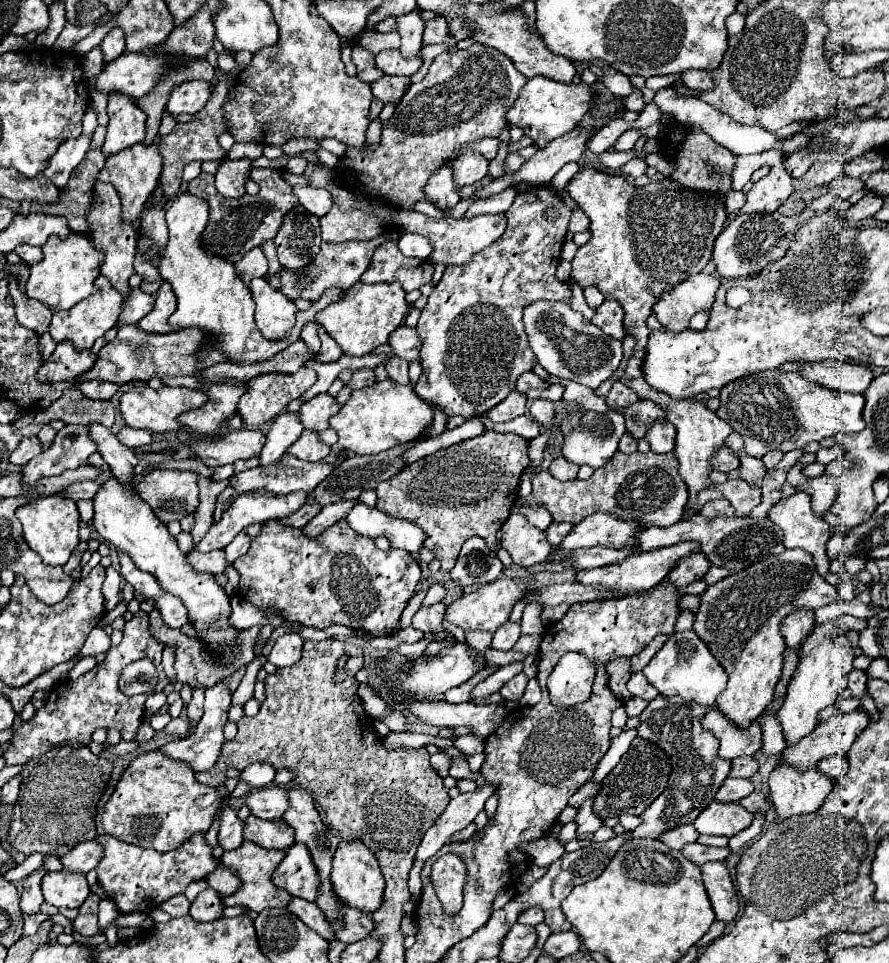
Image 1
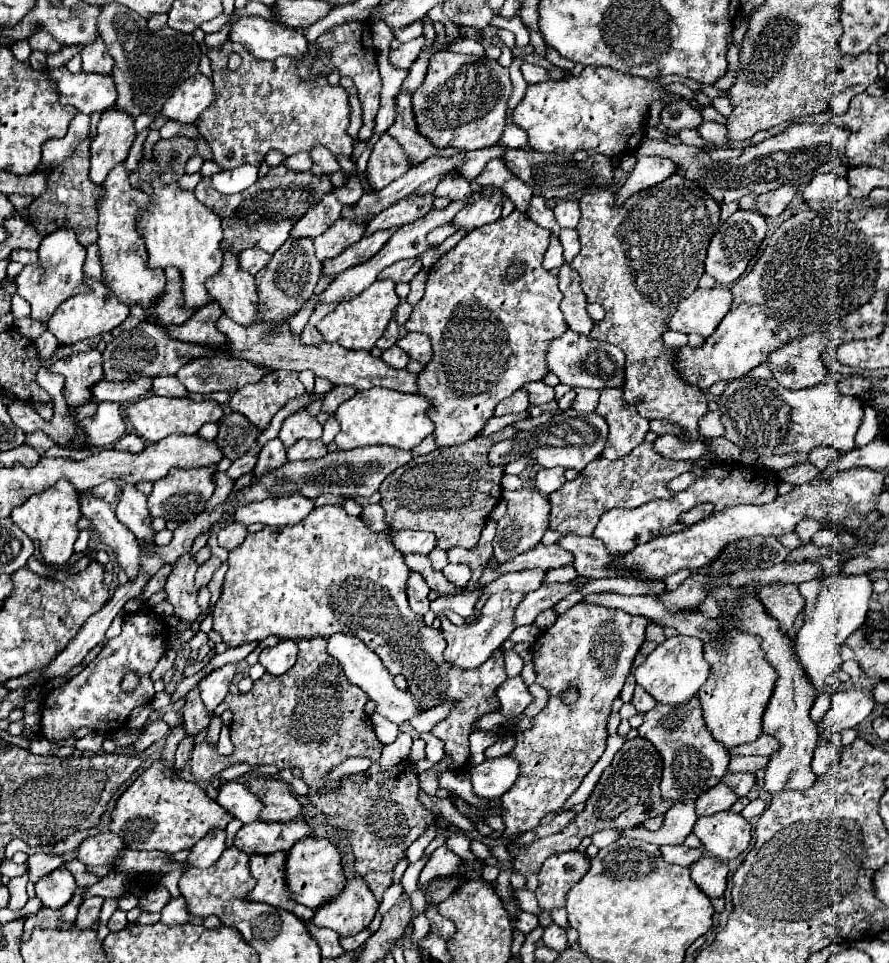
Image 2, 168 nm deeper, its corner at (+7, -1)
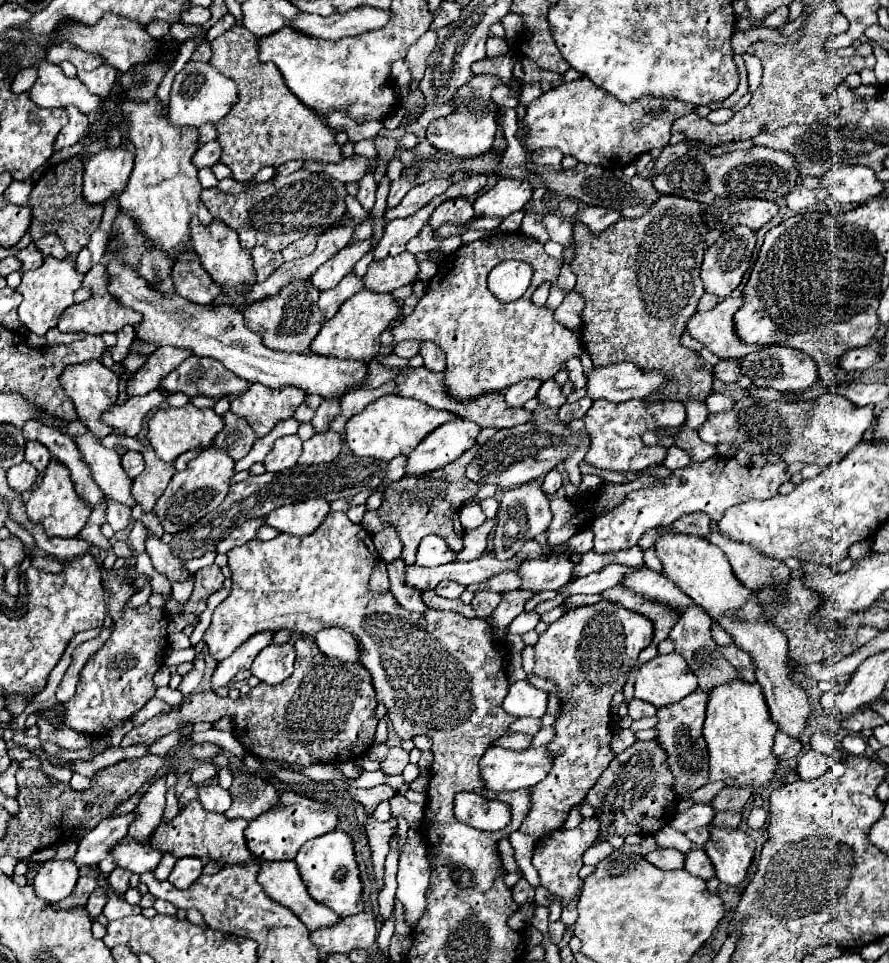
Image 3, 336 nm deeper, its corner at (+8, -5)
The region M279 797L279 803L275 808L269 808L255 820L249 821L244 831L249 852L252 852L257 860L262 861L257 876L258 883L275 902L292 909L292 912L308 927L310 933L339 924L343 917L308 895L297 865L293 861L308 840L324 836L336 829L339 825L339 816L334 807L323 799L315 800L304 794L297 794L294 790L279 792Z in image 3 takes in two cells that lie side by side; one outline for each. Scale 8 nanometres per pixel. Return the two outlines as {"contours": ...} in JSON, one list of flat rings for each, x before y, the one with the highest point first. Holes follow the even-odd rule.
{"contours":[[[295,791,279,792,279,803,264,814,249,821,244,831,249,852,262,862,293,861,302,845,318,836,324,836,339,825,334,807,323,799,313,799]],[[294,861,261,862,257,880,270,898,292,909,292,912,308,927,310,933,339,924,343,919,337,912,324,904,319,904,308,895,308,890]]]}

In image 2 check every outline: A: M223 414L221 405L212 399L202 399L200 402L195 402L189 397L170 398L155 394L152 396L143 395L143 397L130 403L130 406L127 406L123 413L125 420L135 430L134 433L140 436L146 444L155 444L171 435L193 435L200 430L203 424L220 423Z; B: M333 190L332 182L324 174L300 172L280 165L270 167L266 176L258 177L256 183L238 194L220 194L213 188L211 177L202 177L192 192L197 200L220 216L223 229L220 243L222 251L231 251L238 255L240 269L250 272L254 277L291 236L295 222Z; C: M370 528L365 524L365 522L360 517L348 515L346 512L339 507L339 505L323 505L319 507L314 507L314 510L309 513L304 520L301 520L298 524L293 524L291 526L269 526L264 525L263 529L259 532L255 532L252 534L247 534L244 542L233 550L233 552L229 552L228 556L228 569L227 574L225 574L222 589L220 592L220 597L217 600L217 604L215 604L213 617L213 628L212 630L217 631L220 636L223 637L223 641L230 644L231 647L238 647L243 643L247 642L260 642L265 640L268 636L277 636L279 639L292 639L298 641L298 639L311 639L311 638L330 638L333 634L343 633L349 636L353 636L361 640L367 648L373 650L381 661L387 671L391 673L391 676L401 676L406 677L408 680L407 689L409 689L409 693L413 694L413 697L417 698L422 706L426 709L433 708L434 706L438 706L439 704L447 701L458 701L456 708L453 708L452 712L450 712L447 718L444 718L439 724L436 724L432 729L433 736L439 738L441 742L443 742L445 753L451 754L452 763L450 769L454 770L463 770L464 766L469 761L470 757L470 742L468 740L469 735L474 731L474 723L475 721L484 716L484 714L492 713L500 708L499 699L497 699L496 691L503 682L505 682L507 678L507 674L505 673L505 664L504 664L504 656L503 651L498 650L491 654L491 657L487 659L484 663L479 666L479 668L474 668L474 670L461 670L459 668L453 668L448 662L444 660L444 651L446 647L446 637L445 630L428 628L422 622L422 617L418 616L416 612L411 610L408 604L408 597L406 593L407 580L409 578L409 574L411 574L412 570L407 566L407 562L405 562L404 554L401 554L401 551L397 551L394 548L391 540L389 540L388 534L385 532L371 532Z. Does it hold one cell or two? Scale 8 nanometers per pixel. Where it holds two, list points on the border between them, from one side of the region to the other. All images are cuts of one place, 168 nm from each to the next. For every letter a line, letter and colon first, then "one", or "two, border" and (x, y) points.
A: one
B: two, border (237, 254), (243, 249), (259, 247), (270, 255)
C: one

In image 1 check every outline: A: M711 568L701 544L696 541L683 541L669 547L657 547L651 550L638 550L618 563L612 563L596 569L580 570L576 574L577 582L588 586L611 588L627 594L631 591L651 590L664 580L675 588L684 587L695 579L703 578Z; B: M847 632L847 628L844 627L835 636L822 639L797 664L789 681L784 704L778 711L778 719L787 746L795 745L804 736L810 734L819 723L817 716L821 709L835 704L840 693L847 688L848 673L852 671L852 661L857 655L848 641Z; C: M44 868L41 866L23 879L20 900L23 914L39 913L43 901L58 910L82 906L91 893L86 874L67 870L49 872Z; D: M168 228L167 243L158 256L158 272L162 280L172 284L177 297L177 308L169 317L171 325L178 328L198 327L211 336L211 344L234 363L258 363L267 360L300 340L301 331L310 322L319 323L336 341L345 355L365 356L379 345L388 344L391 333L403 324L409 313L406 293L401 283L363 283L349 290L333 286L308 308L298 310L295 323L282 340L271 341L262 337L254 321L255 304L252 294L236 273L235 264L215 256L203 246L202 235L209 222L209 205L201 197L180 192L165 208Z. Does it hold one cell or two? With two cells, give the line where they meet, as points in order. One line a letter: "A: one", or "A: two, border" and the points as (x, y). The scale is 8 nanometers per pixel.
A: two, border (700, 550), (685, 557), (666, 576), (667, 579)
B: one
C: two, border (49, 872), (42, 878), (40, 884), (44, 900)
D: two, border (347, 290), (340, 299), (328, 304), (321, 310), (315, 316), (315, 321)

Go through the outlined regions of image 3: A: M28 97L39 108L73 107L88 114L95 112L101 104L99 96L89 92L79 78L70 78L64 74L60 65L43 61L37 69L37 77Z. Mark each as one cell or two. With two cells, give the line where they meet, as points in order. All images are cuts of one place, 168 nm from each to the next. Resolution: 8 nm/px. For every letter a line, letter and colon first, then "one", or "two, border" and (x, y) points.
A: one

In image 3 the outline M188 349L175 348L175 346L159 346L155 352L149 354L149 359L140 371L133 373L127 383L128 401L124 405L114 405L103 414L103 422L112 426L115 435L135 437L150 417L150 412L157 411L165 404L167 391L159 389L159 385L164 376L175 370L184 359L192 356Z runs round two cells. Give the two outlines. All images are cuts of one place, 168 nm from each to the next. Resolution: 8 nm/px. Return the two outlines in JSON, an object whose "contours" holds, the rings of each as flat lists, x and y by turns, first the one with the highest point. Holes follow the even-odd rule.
{"contours":[[[159,346,155,352,149,354,149,359,140,371,133,373,127,383,128,397,144,395,152,390,159,389,164,376,175,370,184,359,192,356,188,349,175,346]],[[156,389,147,392,144,395,128,397,124,405,114,405,103,414,103,422,112,426,115,435,135,437,150,417,150,412,157,411,159,407,165,404,166,397,169,396,167,391]]]}

